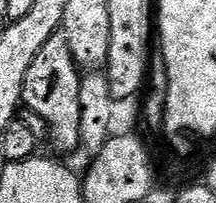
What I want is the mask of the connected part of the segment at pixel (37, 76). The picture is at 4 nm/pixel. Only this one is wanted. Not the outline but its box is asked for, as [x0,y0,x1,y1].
[23,32,82,154]

